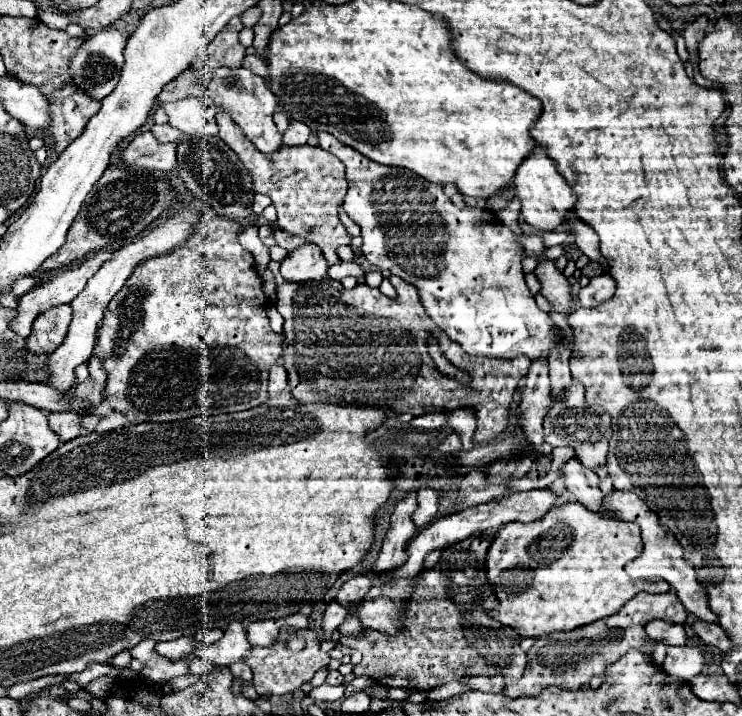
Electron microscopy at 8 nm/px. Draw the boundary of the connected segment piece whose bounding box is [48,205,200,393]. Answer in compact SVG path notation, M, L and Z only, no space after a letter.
M182 207L174 213L170 213L166 219L162 219L158 225L154 225L152 229L148 229L144 235L140 235L138 239L134 239L132 243L124 245L122 249L116 251L114 259L112 261L106 261L86 283L84 291L70 303L72 309L74 309L74 317L72 317L72 323L70 323L70 329L66 333L66 339L64 343L50 355L50 385L52 387L58 387L60 393L68 393L70 391L70 385L74 383L74 369L80 365L80 363L86 363L92 355L92 349L94 349L94 339L96 339L96 331L104 319L104 311L110 303L110 299L122 289L122 285L126 283L126 279L132 275L134 267L138 263L142 263L144 259L150 259L150 257L156 257L156 255L162 255L162 253L168 253L172 249L176 249L178 245L182 245L196 229L200 221L200 211L196 211L194 207Z

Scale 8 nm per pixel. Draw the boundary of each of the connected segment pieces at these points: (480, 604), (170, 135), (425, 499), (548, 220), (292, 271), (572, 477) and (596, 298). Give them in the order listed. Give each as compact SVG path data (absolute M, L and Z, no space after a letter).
M472 535L444 549L440 563L416 577L414 591L400 613L402 627L396 635L366 627L358 635L342 637L340 641L346 647L362 653L362 661L354 665L354 675L368 675L384 687L404 687L410 691L428 691L458 681L466 673L520 679L526 667L520 635L488 615L488 611L500 605L488 583L488 547L490 541L482 539L482 535Z
M154 125L152 133L160 143L174 143L182 135L178 129L174 129L170 125Z
M430 487L418 489L418 509L414 513L414 523L418 525L418 529L424 529L436 517L438 497L440 493L436 489L430 489Z
M536 143L530 155L520 163L514 175L516 195L522 201L522 219L530 223L538 231L552 231L566 219L566 213L574 207L574 191L566 183L566 179L556 171L554 161L548 157L548 147Z
M306 243L290 251L280 267L280 273L282 277L286 277L286 281L324 279L326 271L328 271L326 259L322 257L320 247L314 243Z
M576 457L568 459L560 469L560 477L564 479L566 489L576 497L576 501L580 501L582 505L588 505L590 511L604 511L606 515L610 515L600 505L600 501L604 497L604 493L598 487L600 477L586 465L582 465L580 459L576 459Z
M598 275L592 277L586 287L580 289L578 301L582 307L594 307L598 303L608 301L614 295L614 279L610 275Z

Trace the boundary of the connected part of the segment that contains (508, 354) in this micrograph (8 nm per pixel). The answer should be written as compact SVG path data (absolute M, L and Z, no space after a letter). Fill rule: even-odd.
M318 133L320 147L340 157L346 167L348 193L344 197L344 211L352 221L362 227L362 255L376 267L388 269L392 275L398 275L406 283L412 283L420 291L422 305L434 323L444 329L444 333L462 345L468 355L484 355L498 359L512 359L518 355L548 357L550 349L558 341L558 333L544 311L534 303L532 293L524 283L522 259L524 253L514 241L514 233L500 223L490 211L478 207L458 209L444 195L442 185L428 183L414 173L390 171L384 165L362 157L362 153L342 145L330 133ZM440 223L446 229L440 233Z

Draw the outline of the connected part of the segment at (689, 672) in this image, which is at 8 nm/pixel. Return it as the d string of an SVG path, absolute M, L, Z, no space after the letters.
M680 645L680 647L666 647L666 659L662 667L666 673L674 675L680 681L690 681L692 677L700 675L706 667L706 653L698 645Z

